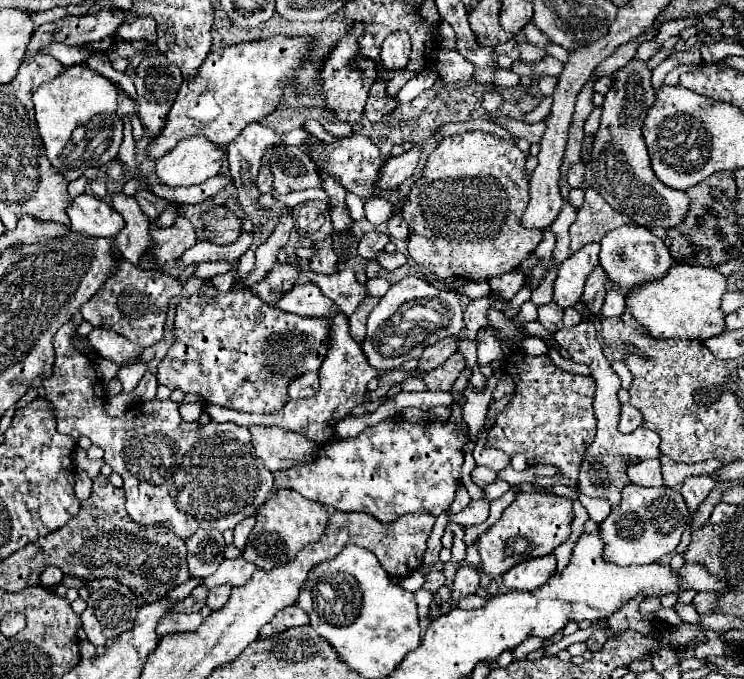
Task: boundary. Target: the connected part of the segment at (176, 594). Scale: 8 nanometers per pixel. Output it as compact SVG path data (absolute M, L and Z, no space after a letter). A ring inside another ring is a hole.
M191 577L191 579L184 584L181 584L180 586L169 591L166 596L172 601L181 601L188 597L192 590L199 586L202 581L203 578Z

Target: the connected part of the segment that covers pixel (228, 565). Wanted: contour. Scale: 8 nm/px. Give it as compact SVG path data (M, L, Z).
M238 556L234 560L222 560L222 564L220 564L218 572L214 572L214 576L224 576L226 578L224 582L230 586L244 586L250 580L254 570L256 570L254 564L246 562L242 556Z

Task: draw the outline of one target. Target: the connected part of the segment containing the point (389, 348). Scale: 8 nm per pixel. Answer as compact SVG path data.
M406 276L394 282L370 312L366 322L366 336L360 346L372 368L400 368L404 362L420 358L426 346L434 344L436 340L456 336L462 330L464 312L456 292L440 290L418 276Z

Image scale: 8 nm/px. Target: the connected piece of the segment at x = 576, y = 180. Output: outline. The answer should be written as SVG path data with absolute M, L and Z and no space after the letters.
M576 164L572 170L568 170L568 184L572 188L580 188L584 182L584 164Z

